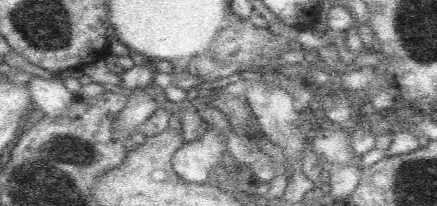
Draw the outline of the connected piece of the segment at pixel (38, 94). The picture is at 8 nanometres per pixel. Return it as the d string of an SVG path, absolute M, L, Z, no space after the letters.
M30 75L27 85L33 107L37 107L48 117L58 117L60 113L64 113L76 97L64 87L63 81L58 81L56 75L46 79Z

